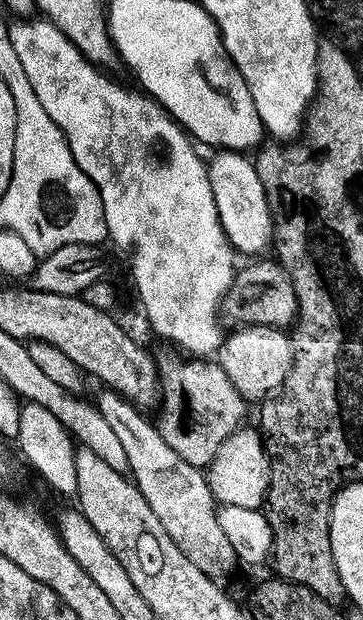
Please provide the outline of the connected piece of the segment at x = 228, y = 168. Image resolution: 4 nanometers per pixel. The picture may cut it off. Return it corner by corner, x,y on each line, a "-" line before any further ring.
223,150
217,151
212,160
209,159
207,170
209,172
209,182
212,184
213,198
216,200
218,219
221,220
222,230
229,239
231,247
237,253
261,255
265,249
273,243
274,221
271,218
270,205
267,202
267,194
264,186
260,182
259,173
253,161
241,151

